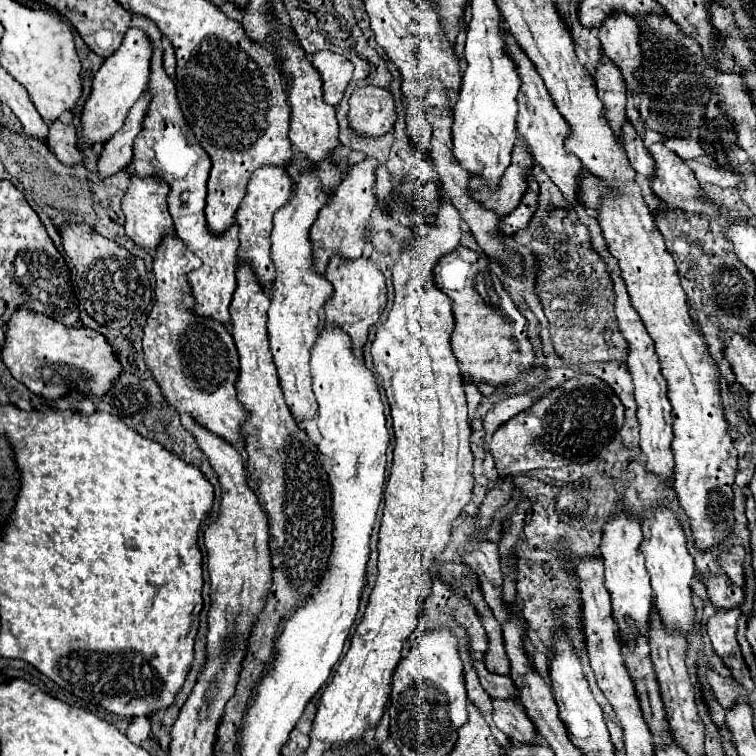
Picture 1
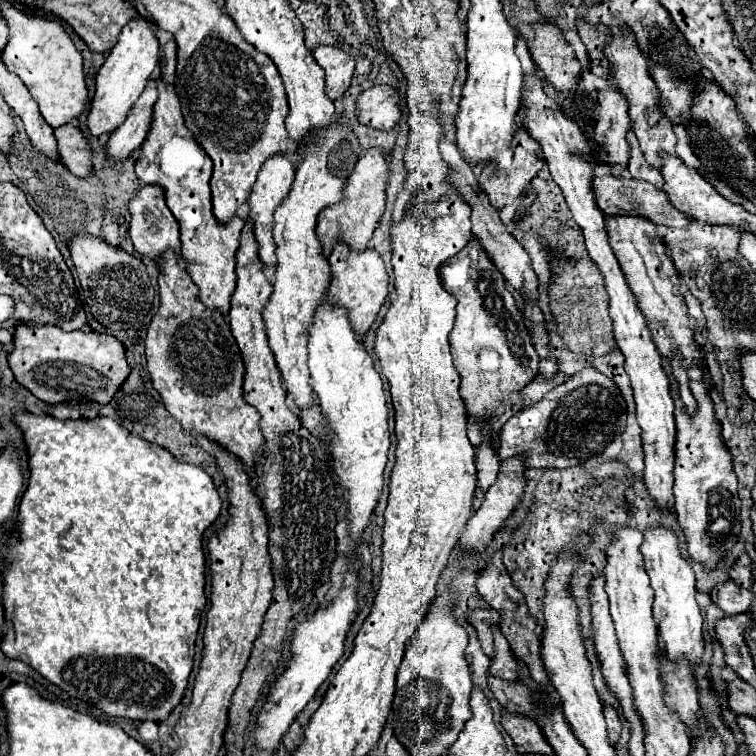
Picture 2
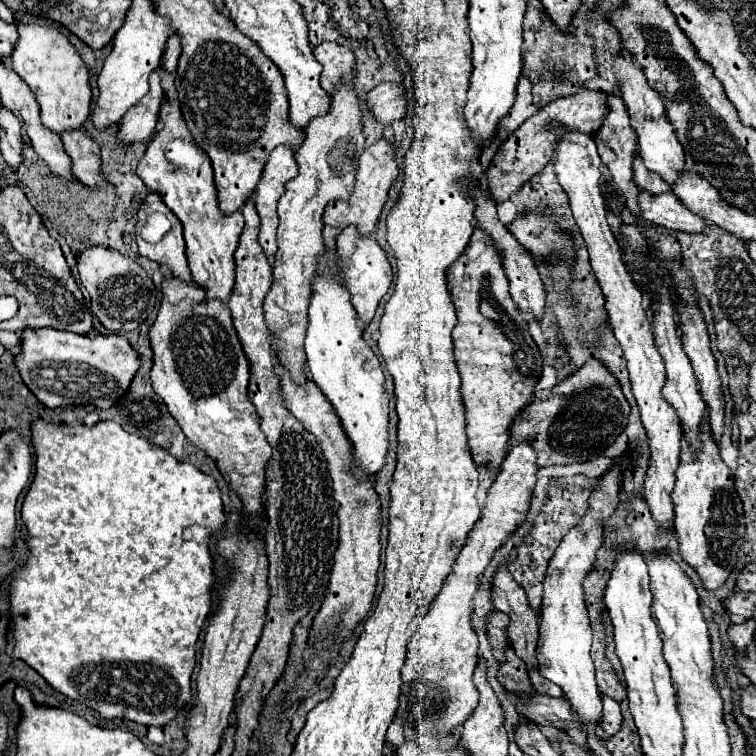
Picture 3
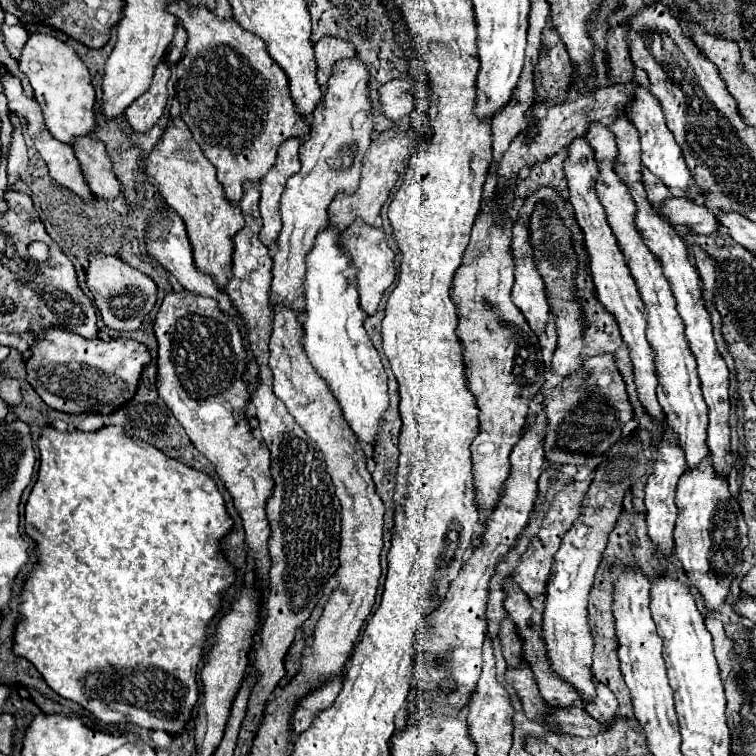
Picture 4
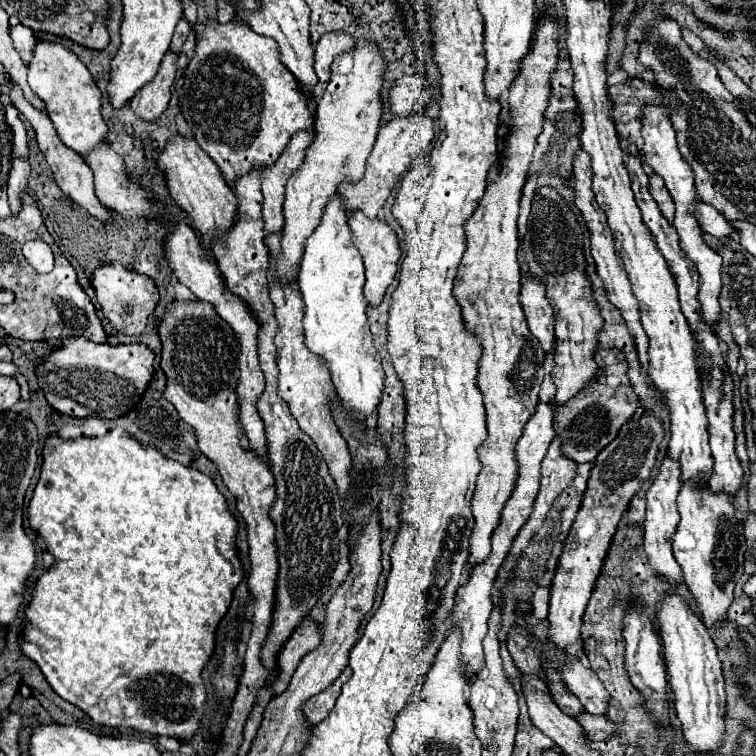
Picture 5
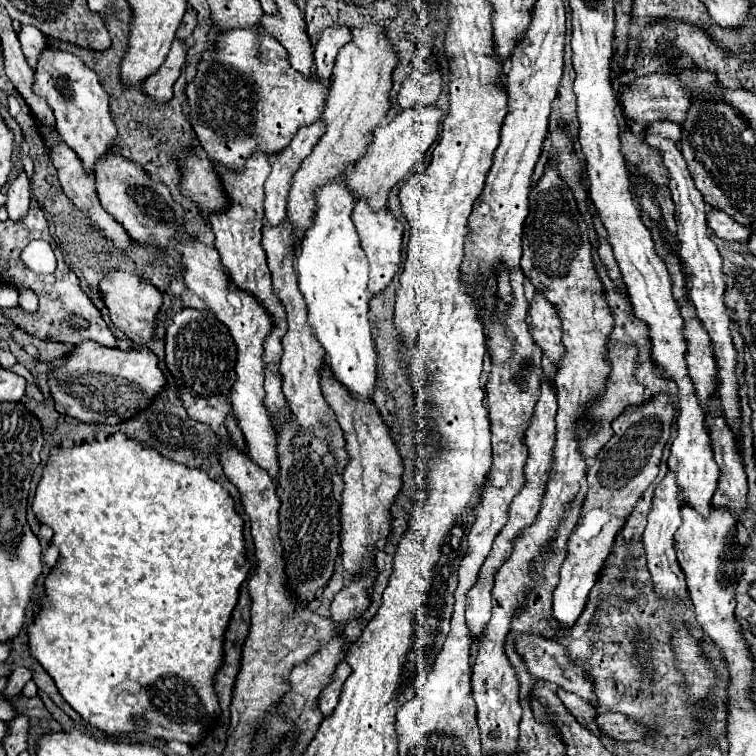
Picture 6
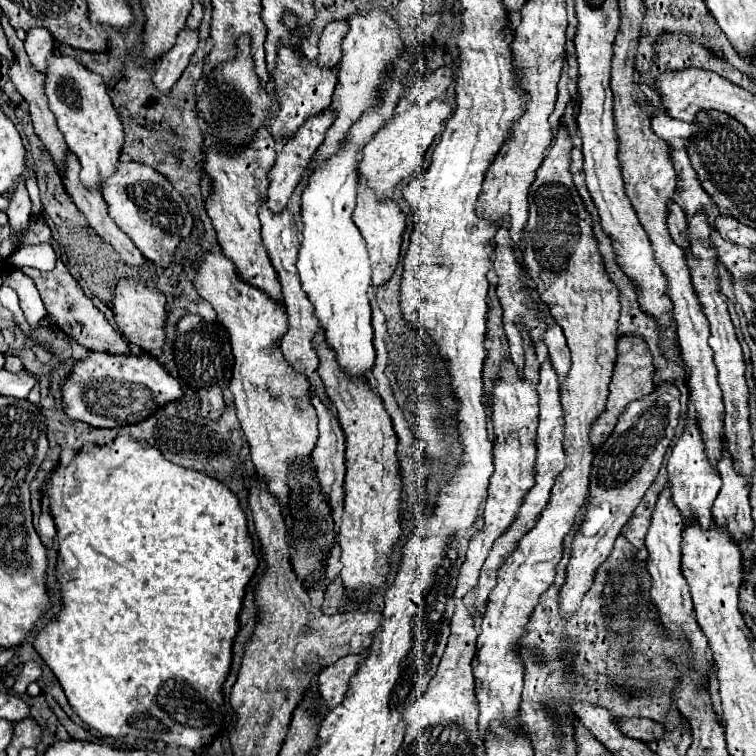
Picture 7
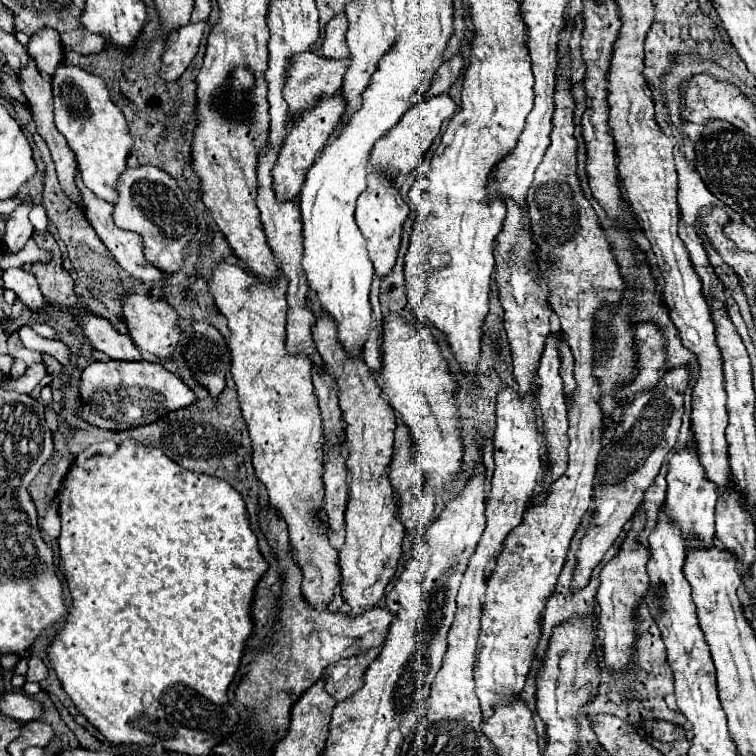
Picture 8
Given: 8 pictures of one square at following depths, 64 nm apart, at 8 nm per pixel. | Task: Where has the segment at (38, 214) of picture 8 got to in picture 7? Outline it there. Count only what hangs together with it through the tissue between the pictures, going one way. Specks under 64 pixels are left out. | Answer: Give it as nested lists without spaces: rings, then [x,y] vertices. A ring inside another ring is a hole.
[[[33,175],[31,176],[27,181],[26,181],[26,188],[28,190],[30,199],[32,201],[32,209],[31,209],[31,215],[32,216],[37,216],[40,212],[40,209],[42,207],[40,195],[39,195],[39,188],[37,185],[37,180],[36,176]]]

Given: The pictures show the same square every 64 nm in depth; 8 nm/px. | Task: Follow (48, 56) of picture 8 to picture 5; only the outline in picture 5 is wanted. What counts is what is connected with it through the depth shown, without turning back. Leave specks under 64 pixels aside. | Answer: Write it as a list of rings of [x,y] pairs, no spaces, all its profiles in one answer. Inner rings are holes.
[[[18,24],[16,28],[10,30],[10,36],[12,36],[12,40],[14,40],[14,48],[20,52],[22,60],[24,60],[24,62],[32,60],[32,48],[36,46],[36,40],[38,40],[36,32],[34,32],[32,28],[28,28],[28,26]]]

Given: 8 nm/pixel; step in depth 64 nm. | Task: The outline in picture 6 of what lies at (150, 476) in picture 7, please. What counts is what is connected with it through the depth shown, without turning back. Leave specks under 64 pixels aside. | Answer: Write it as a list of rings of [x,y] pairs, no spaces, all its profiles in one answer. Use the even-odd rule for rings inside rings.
[[[118,432],[106,438],[104,442],[76,444],[66,450],[52,450],[42,480],[36,488],[32,508],[42,524],[52,526],[52,544],[56,544],[60,550],[58,562],[46,578],[44,606],[34,624],[28,626],[32,656],[54,678],[64,700],[82,716],[84,722],[92,724],[94,728],[100,728],[106,734],[140,732],[166,742],[178,740],[188,746],[200,744],[204,736],[216,728],[222,714],[214,690],[214,678],[224,664],[224,634],[230,624],[232,610],[238,602],[240,586],[248,578],[252,568],[250,560],[246,558],[244,520],[236,512],[234,500],[228,494],[228,490],[224,490],[218,482],[210,480],[206,472],[186,468],[184,464],[176,464],[160,456],[160,452],[156,452],[154,448],[142,448],[138,440],[132,440],[126,434]]]

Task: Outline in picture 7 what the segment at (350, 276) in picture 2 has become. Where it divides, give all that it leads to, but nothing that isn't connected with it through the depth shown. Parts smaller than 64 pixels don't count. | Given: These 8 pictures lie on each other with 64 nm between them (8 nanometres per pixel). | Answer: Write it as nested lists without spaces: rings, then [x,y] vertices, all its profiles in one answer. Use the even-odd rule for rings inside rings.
[[[362,184],[362,188],[358,190],[358,202],[356,202],[352,220],[358,226],[358,230],[362,232],[366,246],[368,246],[368,254],[372,260],[372,284],[380,286],[392,276],[392,272],[398,264],[406,214],[402,212],[398,202],[394,202],[392,198],[378,198],[376,192],[372,192],[372,188]]]

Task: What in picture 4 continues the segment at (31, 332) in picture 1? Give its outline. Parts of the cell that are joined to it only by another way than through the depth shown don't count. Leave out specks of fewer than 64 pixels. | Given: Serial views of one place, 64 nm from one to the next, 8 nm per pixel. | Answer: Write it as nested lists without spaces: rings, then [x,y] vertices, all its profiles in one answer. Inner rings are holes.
[[[46,330],[36,336],[36,342],[32,344],[32,358],[26,362],[26,372],[28,372],[28,382],[34,386],[34,390],[40,394],[40,398],[54,410],[68,412],[68,414],[112,414],[124,402],[132,400],[136,396],[136,388],[140,384],[140,376],[144,368],[148,366],[150,352],[144,344],[128,338],[114,338],[110,342],[104,340],[86,340],[82,336],[76,336],[72,332],[62,332],[62,330]]]

